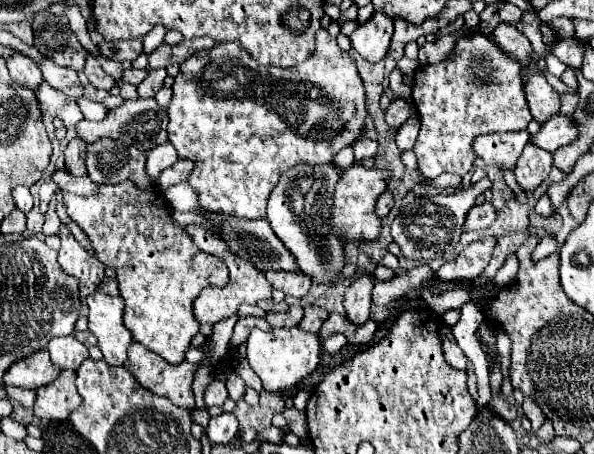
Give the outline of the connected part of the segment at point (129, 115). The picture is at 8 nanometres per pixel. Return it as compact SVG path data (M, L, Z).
M137 98L137 100L125 100L119 108L111 110L109 116L101 122L91 122L91 120L81 120L75 126L75 134L85 140L85 142L95 142L103 136L115 138L127 146L135 146L137 150L151 150L157 144L163 144L167 140L167 112L159 108L159 104L153 98Z

